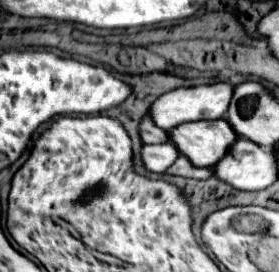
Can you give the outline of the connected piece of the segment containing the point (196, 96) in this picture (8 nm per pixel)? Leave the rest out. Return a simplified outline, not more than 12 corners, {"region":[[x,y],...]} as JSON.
{"region":[[225,82],[175,88],[149,108],[163,130],[217,120],[233,96]]}

